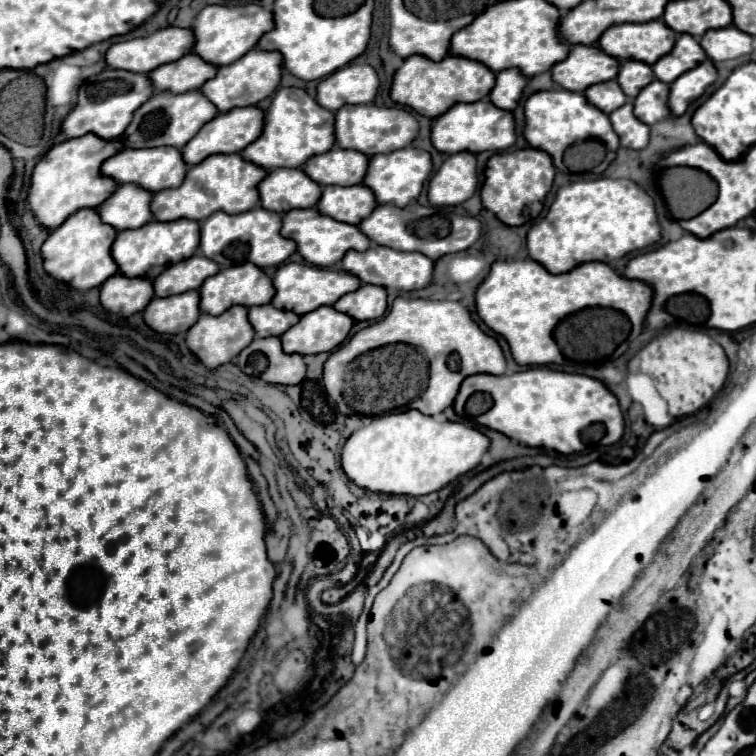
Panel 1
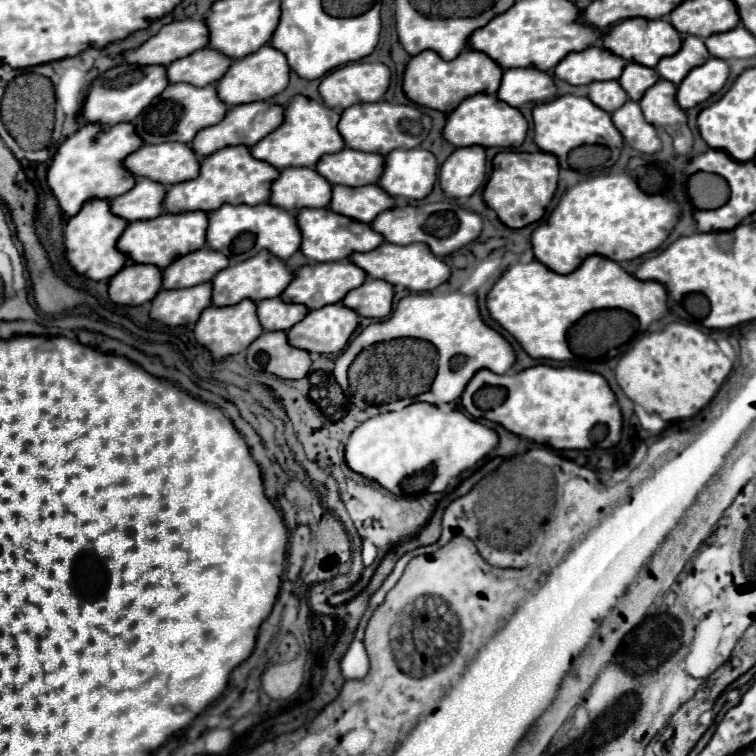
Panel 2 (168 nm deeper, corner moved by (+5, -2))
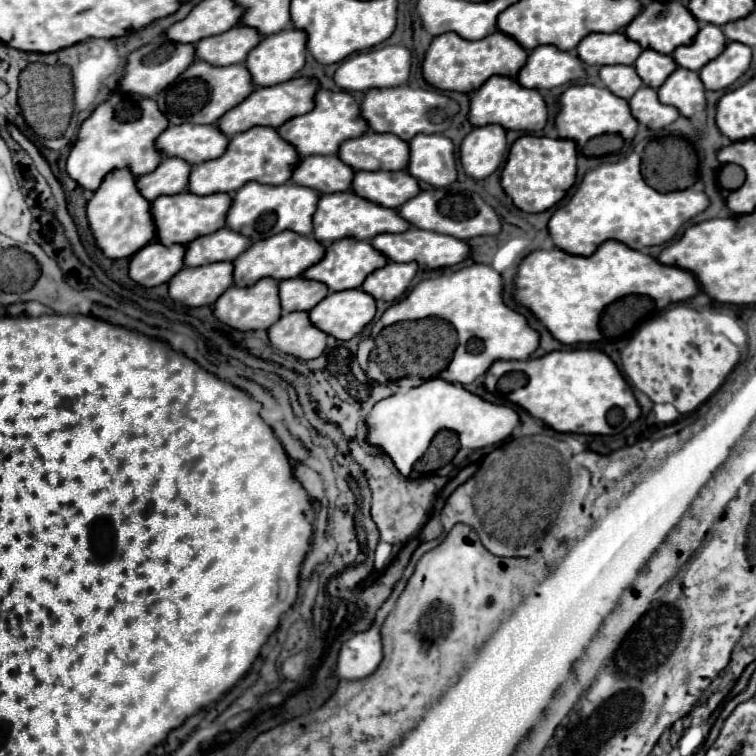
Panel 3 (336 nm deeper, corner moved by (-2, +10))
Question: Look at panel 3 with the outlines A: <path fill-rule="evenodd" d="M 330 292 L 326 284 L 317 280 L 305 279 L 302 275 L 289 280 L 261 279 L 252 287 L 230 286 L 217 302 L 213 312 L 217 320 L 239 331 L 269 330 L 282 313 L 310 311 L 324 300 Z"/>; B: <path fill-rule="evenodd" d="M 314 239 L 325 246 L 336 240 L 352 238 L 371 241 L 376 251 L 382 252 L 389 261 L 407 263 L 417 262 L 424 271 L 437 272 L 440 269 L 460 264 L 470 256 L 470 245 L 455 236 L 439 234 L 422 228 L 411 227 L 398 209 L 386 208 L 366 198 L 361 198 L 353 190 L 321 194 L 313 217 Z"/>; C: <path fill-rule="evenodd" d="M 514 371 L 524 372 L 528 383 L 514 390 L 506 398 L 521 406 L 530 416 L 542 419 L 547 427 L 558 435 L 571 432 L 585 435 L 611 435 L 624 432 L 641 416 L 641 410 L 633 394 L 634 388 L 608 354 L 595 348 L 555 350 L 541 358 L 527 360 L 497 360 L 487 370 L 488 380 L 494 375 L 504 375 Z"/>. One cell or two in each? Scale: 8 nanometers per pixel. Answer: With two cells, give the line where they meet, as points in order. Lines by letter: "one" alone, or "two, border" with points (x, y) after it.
A: two, border (279, 281), (278, 295), (283, 312)
B: two, border (411, 227), (400, 232), (379, 233), (370, 240)
C: one

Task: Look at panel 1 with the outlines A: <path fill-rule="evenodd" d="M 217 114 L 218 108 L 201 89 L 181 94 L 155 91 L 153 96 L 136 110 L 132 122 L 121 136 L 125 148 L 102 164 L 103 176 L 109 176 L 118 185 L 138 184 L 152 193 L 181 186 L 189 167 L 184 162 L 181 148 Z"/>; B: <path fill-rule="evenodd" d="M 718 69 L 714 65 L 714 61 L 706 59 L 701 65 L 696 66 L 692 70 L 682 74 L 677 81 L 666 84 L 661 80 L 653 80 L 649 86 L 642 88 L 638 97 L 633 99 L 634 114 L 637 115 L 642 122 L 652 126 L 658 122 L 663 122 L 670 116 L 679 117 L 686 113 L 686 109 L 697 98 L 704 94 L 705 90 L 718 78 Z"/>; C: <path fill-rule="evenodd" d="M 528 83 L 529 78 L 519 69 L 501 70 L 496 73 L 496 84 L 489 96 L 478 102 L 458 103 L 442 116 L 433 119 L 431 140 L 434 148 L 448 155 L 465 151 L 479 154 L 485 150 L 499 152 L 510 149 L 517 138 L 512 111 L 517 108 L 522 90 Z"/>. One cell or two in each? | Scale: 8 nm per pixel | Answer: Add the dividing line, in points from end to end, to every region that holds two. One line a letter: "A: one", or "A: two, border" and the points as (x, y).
A: two, border (125, 147), (148, 148), (157, 145), (174, 145), (180, 149)
B: two, border (671, 85), (669, 88), (668, 105), (673, 115)
C: two, border (489, 96), (496, 105), (511, 111)

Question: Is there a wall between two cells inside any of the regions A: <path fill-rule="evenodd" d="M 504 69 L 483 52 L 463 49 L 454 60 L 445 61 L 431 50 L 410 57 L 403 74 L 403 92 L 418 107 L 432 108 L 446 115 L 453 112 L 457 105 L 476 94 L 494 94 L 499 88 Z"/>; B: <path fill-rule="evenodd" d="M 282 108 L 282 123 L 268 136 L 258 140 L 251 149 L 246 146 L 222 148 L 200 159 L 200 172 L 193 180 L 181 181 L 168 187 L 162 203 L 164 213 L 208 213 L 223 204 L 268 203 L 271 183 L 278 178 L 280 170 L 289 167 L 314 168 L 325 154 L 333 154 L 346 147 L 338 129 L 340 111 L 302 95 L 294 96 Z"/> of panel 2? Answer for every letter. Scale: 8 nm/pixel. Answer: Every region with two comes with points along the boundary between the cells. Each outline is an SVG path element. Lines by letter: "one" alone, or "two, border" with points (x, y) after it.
A: one
B: two, border (250, 149), (250, 153), (254, 158), (270, 163), (279, 171)

